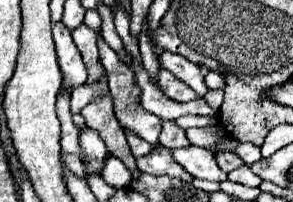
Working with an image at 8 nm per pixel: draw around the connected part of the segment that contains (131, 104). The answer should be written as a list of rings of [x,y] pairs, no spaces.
[[[99,40],[99,56],[101,56],[101,64],[105,66],[108,76],[108,86],[110,94],[113,98],[114,114],[119,121],[120,125],[135,134],[139,134],[143,140],[147,140],[151,146],[157,144],[157,138],[159,138],[159,132],[161,132],[161,126],[163,126],[163,120],[149,114],[147,110],[143,110],[139,106],[139,90],[135,86],[135,76],[131,72],[131,68],[127,64],[123,64],[117,56],[115,50],[111,50],[103,40]]]

